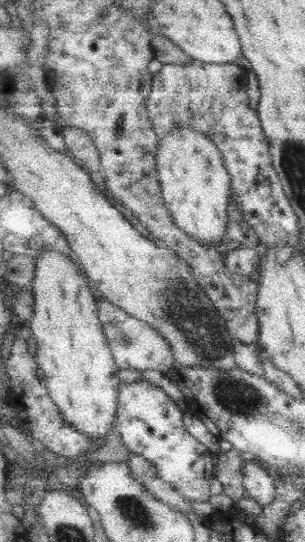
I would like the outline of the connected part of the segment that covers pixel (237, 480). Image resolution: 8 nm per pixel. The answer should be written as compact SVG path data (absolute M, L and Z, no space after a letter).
M234 447L225 451L225 456L218 457L217 479L222 483L223 491L233 501L238 501L244 497L247 489L243 484L243 467L245 463L240 457L240 453Z

